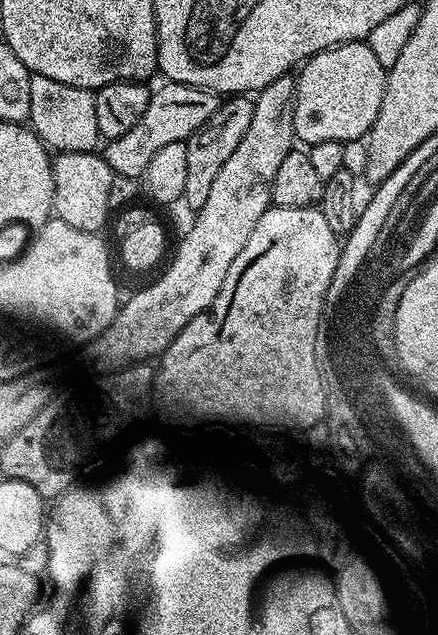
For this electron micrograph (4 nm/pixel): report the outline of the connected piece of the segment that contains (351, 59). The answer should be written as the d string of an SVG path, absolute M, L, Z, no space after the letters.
M365 42L339 44L336 48L326 48L316 56L310 57L298 69L295 81L295 139L307 146L317 142L333 142L334 140L362 140L370 133L373 122L381 110L381 102L385 98L388 69L377 62L377 54Z

